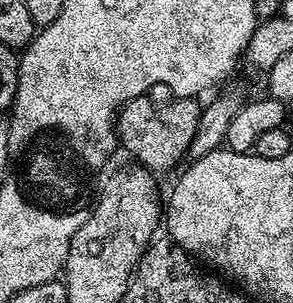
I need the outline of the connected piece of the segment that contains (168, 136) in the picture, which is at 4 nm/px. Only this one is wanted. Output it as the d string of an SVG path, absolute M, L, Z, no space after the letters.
M145 96L130 100L118 112L116 137L122 150L133 154L135 161L146 170L172 170L176 162L183 163L190 144L196 138L200 124L201 103L196 98L176 98L159 106Z

